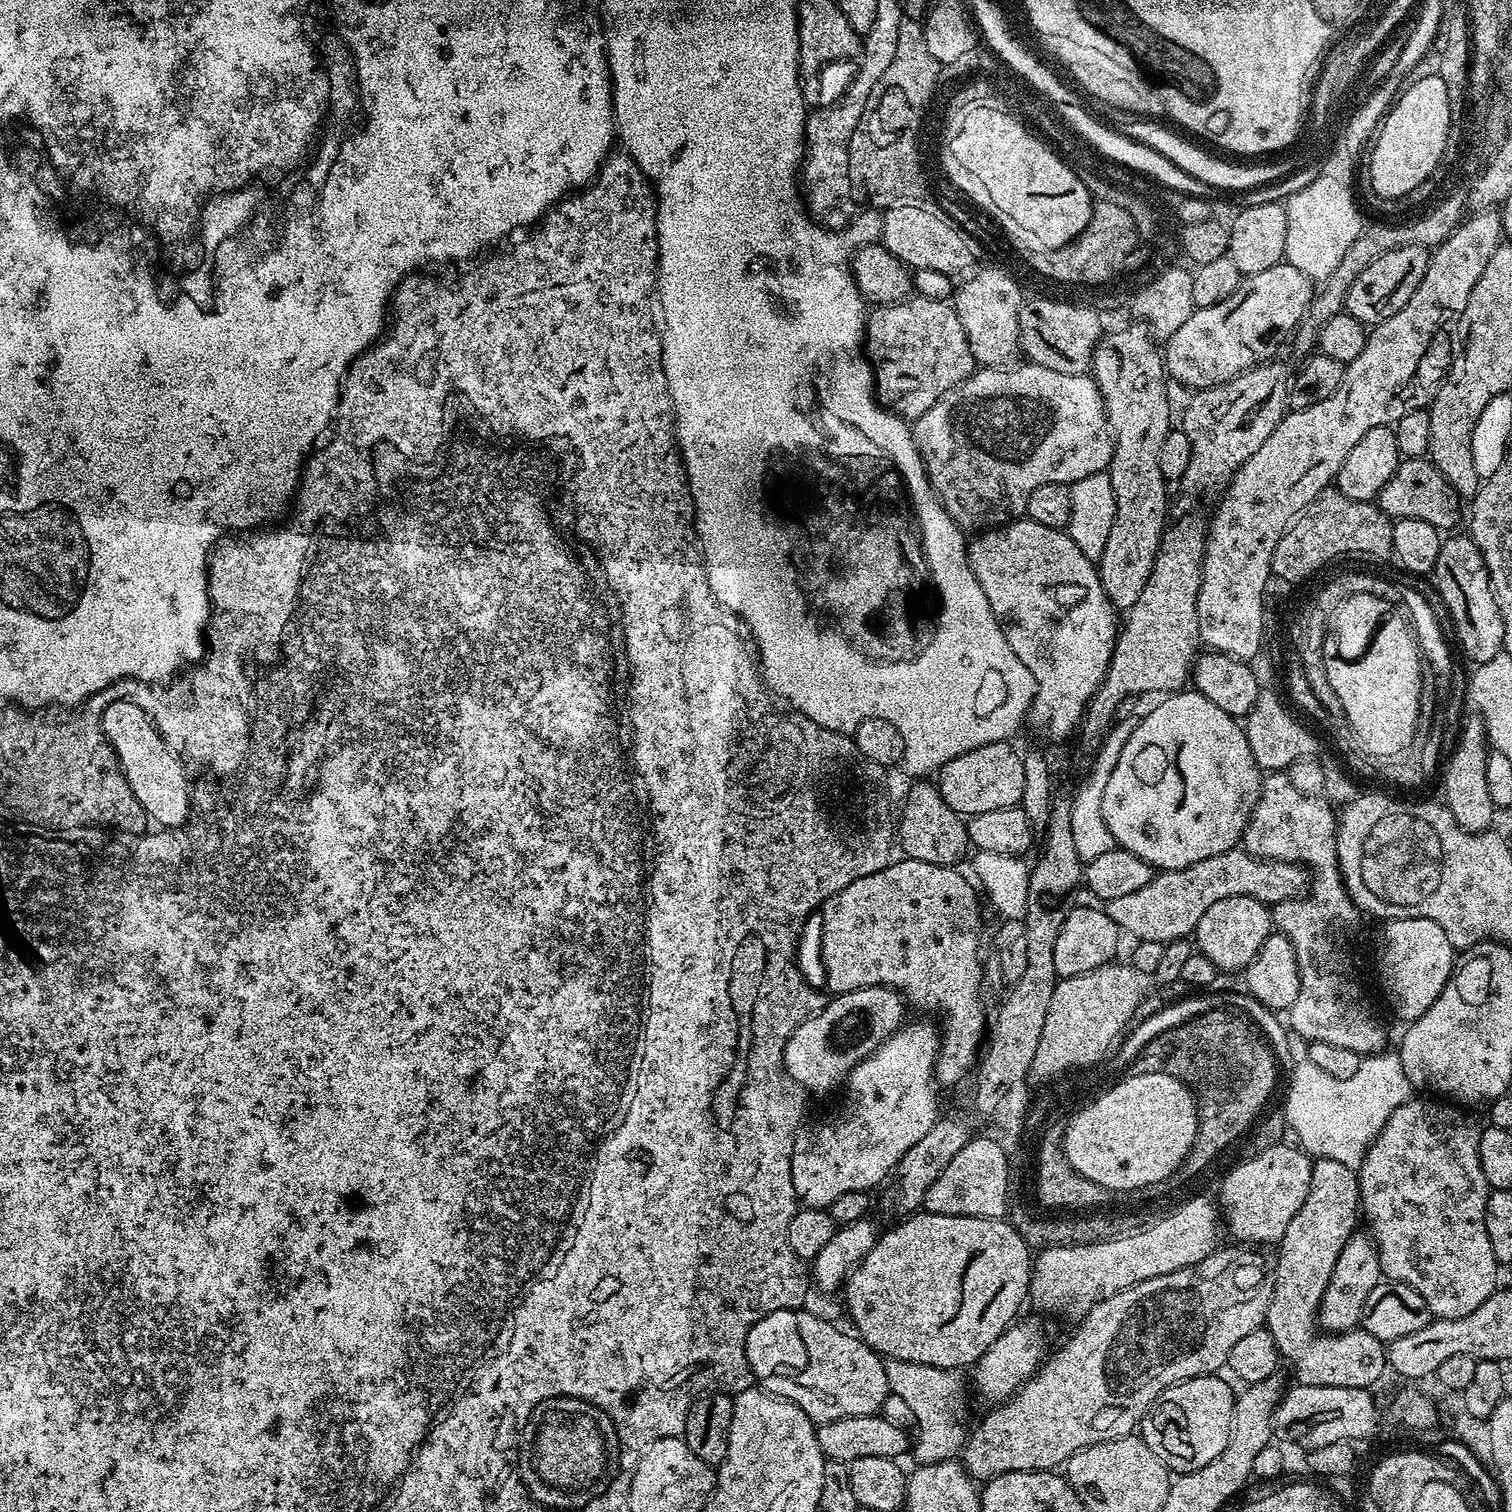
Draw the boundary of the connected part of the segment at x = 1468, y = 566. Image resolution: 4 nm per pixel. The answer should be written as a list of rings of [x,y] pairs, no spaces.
[[[1471,535],[1452,536],[1443,541],[1438,550],[1438,562],[1432,568],[1430,579],[1436,583],[1436,592],[1448,607],[1448,616],[1456,627],[1460,648],[1472,659],[1473,665],[1490,662],[1504,646],[1504,623],[1490,586],[1486,562],[1472,541]]]

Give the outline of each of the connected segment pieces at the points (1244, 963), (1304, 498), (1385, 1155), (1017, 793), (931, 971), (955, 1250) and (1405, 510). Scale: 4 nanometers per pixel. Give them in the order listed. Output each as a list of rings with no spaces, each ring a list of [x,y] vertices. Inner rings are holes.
[[[1253,896],[1222,898],[1222,902],[1214,902],[1214,906],[1210,906],[1206,914],[1202,914],[1194,933],[1194,944],[1196,940],[1195,947],[1217,969],[1244,970],[1252,963],[1266,938],[1273,935],[1273,932],[1274,921],[1269,905],[1258,902]]]
[[[1480,210],[1459,223],[1451,234],[1429,255],[1426,274],[1418,282],[1418,290],[1410,294],[1410,302],[1381,324],[1375,325],[1368,333],[1368,345],[1344,369],[1342,386],[1334,390],[1330,398],[1314,406],[1306,406],[1289,411],[1274,426],[1274,434],[1262,442],[1258,454],[1250,454],[1246,462],[1232,475],[1223,493],[1224,501],[1210,518],[1208,545],[1204,548],[1204,577],[1198,594],[1198,618],[1200,619],[1200,639],[1211,651],[1221,652],[1243,660],[1252,655],[1260,641],[1260,616],[1266,609],[1264,591],[1272,576],[1272,559],[1278,542],[1288,531],[1296,517],[1303,513],[1308,505],[1314,503],[1335,481],[1346,454],[1350,454],[1362,434],[1374,426],[1395,425],[1398,418],[1406,411],[1406,403],[1400,395],[1405,395],[1405,380],[1414,375],[1412,370],[1420,353],[1424,351],[1428,338],[1435,331],[1436,323],[1448,312],[1459,314],[1466,308],[1466,298],[1474,290],[1474,282],[1482,276],[1486,262],[1502,242],[1502,216],[1496,210]]]
[[[1408,1099],[1390,1118],[1386,1118],[1386,1126],[1374,1138],[1374,1142],[1366,1150],[1364,1160],[1358,1169],[1360,1178],[1360,1206],[1362,1216],[1368,1219],[1372,1241],[1376,1244],[1376,1253],[1380,1259],[1380,1271],[1389,1280],[1397,1280],[1422,1294],[1426,1298],[1426,1306],[1430,1306],[1433,1317],[1445,1320],[1446,1318],[1466,1318],[1466,1314],[1478,1310],[1490,1294],[1494,1294],[1498,1287],[1496,1271],[1498,1265],[1494,1258],[1494,1249],[1490,1247],[1490,1237],[1486,1235],[1486,1198],[1490,1191],[1486,1182],[1486,1174],[1482,1174],[1480,1161],[1480,1134],[1481,1129],[1464,1112],[1451,1108],[1448,1104],[1435,1104],[1432,1100]]]
[[[1006,740],[983,744],[941,766],[938,771],[938,787],[946,806],[950,806],[950,810],[965,818],[990,814],[990,810],[1017,807],[1022,798],[1022,790],[1026,786],[1026,774],[1024,756],[1016,753],[1012,746]]]
[[[900,858],[890,862],[882,870],[870,874],[866,878],[858,878],[850,882],[838,894],[834,894],[819,909],[820,916],[820,956],[824,959],[824,980],[828,983],[829,993],[837,994],[856,991],[862,987],[888,987],[899,992],[909,1005],[921,1008],[924,1012],[944,1012],[944,1028],[942,1026],[942,1043],[940,1055],[936,1058],[935,1079],[941,1085],[956,1084],[964,1075],[971,1073],[978,1064],[978,1053],[981,1051],[980,1039],[984,1036],[984,996],[980,991],[986,988],[984,977],[984,960],[980,956],[980,939],[984,936],[984,916],[980,913],[980,900],[972,889],[973,881],[960,873],[956,868],[934,866],[930,862],[918,862],[907,858]]]
[[[917,1211],[907,1218],[901,1219],[897,1228],[892,1228],[888,1233],[881,1235],[876,1244],[860,1264],[852,1271],[847,1279],[846,1287],[842,1295],[848,1299],[848,1312],[852,1315],[851,1327],[855,1329],[861,1340],[870,1345],[881,1357],[890,1360],[901,1360],[902,1362],[918,1362],[926,1366],[938,1366],[939,1368],[954,1368],[964,1370],[964,1367],[975,1365],[976,1361],[982,1359],[986,1350],[999,1338],[1008,1328],[1012,1327],[1020,1307],[1024,1304],[1028,1292],[1032,1288],[1032,1270],[1034,1267],[1034,1256],[1030,1251],[1025,1237],[1007,1219],[991,1220],[990,1218],[970,1218],[969,1216],[947,1216],[946,1214],[934,1214],[933,1212]]]
[[[1407,457],[1403,459],[1391,476],[1390,482],[1382,486],[1378,497],[1378,507],[1393,519],[1406,517],[1430,522],[1442,532],[1449,531],[1458,520],[1459,497],[1446,482],[1444,475],[1437,470],[1427,457]]]

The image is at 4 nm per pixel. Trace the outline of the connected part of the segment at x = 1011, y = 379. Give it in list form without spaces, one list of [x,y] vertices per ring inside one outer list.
[[[1031,362],[1023,363],[1002,368],[981,367],[973,372],[963,384],[959,384],[952,389],[941,400],[936,400],[934,406],[930,406],[930,410],[926,410],[926,414],[919,416],[911,425],[912,433],[915,436],[916,449],[924,463],[929,482],[932,483],[936,495],[940,498],[940,503],[944,505],[944,508],[950,514],[950,518],[968,534],[999,528],[1001,524],[1010,524],[1014,520],[1021,519],[1027,513],[1030,494],[1034,494],[1034,490],[1038,490],[1038,486],[1046,486],[1047,484],[1067,484],[1071,486],[1090,474],[1105,471],[1112,460],[1114,441],[1108,426],[1108,415],[1104,412],[1104,396],[1098,390],[1095,379],[1088,374],[1082,376],[1078,374],[1058,374],[1058,370],[1050,370],[1046,366],[1038,366]]]

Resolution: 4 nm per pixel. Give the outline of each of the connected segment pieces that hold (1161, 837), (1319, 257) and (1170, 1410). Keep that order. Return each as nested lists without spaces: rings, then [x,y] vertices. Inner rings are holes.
[[[1181,690],[1175,694],[1165,695],[1165,697],[1157,708],[1149,710],[1148,717],[1140,725],[1132,728],[1130,738],[1120,744],[1117,765],[1110,774],[1110,780],[1102,797],[1102,816],[1119,847],[1124,848],[1130,854],[1138,854],[1138,858],[1152,865],[1153,869],[1169,872],[1186,866],[1194,866],[1194,862],[1202,862],[1202,858],[1222,854],[1226,850],[1237,847],[1243,841],[1248,820],[1252,817],[1252,811],[1256,809],[1256,804],[1260,800],[1262,769],[1256,765],[1256,759],[1250,750],[1248,733],[1237,717],[1226,714],[1226,710],[1218,710],[1218,706],[1210,702],[1210,698],[1206,698],[1201,692],[1195,690]]]
[[[1319,174],[1300,190],[1289,195],[1286,210],[1286,250],[1284,260],[1302,270],[1309,280],[1323,282],[1338,267],[1338,262],[1350,250],[1354,238],[1360,236],[1362,221],[1360,208],[1352,197],[1353,185],[1338,178],[1328,178]]]
[[[1213,1374],[1183,1380],[1181,1384],[1167,1388],[1152,1405],[1142,1428],[1142,1438],[1164,1459],[1164,1463],[1173,1473],[1193,1472],[1206,1466],[1206,1462],[1214,1462],[1214,1458],[1222,1454],[1222,1450],[1231,1440],[1232,1420],[1236,1417],[1236,1396],[1222,1377],[1223,1375]]]

